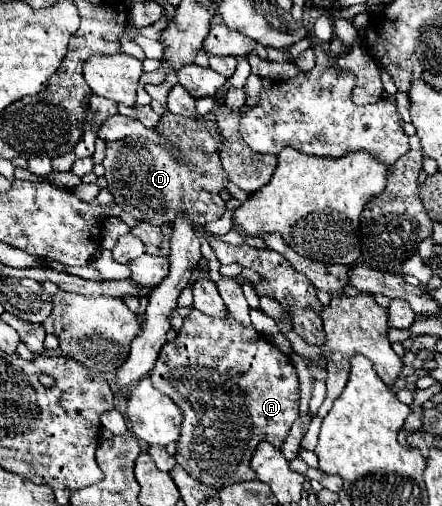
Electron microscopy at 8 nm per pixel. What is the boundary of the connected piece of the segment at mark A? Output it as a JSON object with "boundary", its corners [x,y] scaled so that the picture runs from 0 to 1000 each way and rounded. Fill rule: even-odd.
{"boundary":[[[432,611],[414,630],[414,646],[400,666],[369,682],[337,749],[351,769],[387,785],[414,812],[414,844],[396,895],[400,915],[450,955],[486,966],[577,947],[577,935],[563,923],[577,883],[590,872],[636,883],[663,832],[676,824],[676,749],[658,709],[622,690],[572,646],[550,646],[527,634],[527,626],[500,634]]]}

